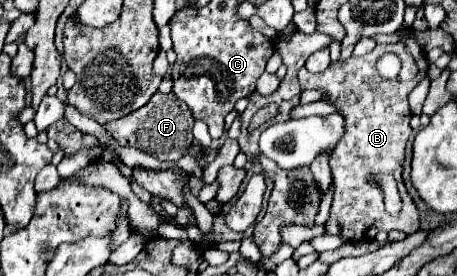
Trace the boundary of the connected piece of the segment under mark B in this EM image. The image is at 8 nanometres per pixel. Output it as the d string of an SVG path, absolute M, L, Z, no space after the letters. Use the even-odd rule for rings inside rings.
M406 35L400 43L394 43L394 45L378 45L372 53L368 53L364 57L350 57L350 59L346 59L342 63L334 61L324 73L308 73L305 67L299 70L298 77L301 88L326 91L328 93L328 101L338 107L338 113L344 115L344 121L346 121L346 133L340 139L340 143L336 145L336 149L332 153L332 161L330 161L330 169L332 169L332 177L334 177L334 185L336 185L332 211L330 211L330 217L326 221L326 227L328 227L330 235L340 235L346 241L364 241L368 237L374 237L374 233L378 233L378 231L398 229L398 231L404 231L404 233L410 235L410 233L414 233L418 229L418 225L420 225L418 209L416 209L414 201L410 199L410 195L408 195L408 191L406 191L406 187L402 183L402 163L404 163L404 147L406 147L406 141L408 141L408 137L412 133L412 129L410 129L412 113L410 113L410 107L408 107L408 95L426 73L428 73L428 63L426 63L424 51L416 43L416 39L410 37L410 35ZM382 51L392 51L392 53L396 53L400 57L402 69L400 69L396 79L378 77L376 61L380 59ZM368 173L392 173L394 175L394 179L398 183L398 189L400 189L402 203L404 203L402 211L398 215L388 215L386 213L382 191L380 189L372 189L370 185L366 185L366 175Z

